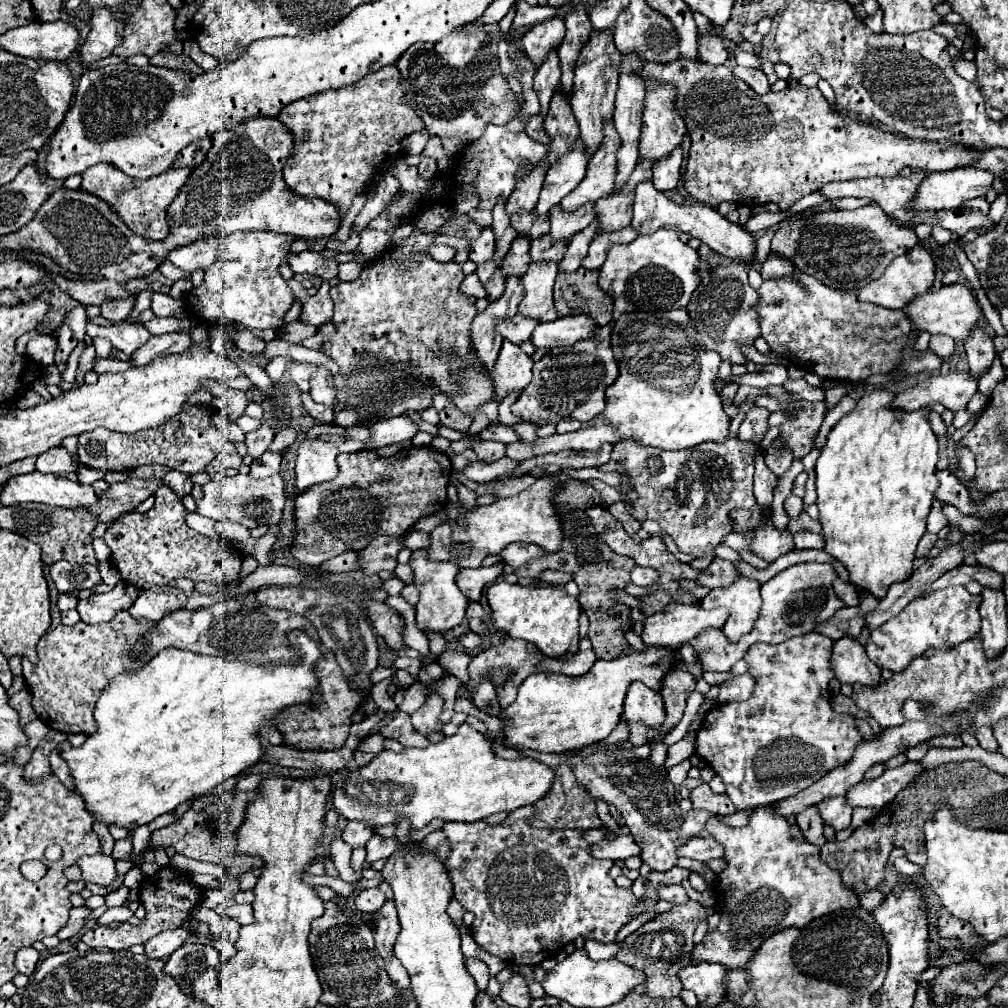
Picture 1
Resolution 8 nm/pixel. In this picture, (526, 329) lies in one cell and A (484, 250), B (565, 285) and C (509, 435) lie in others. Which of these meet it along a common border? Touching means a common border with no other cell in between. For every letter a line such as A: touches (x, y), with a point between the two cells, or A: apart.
A: apart
B: apart
C: apart

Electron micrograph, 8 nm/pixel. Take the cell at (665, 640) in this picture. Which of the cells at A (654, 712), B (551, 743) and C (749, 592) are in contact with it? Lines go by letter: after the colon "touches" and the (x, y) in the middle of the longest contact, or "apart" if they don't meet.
A: apart
B: touches (663, 647)
C: touches (715, 608)

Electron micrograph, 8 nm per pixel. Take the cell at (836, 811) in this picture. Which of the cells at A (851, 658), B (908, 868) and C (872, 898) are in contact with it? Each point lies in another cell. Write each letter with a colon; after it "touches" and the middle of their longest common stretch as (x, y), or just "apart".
A: apart
B: apart
C: apart

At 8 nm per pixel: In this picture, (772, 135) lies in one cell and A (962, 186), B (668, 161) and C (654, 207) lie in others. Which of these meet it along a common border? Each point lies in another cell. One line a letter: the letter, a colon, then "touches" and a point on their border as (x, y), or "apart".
A: touches (949, 170)
B: touches (681, 177)
C: touches (703, 203)

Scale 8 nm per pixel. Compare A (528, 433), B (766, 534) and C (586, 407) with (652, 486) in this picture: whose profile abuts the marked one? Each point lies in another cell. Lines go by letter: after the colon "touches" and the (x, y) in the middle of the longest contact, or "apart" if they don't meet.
A: apart
B: touches (739, 508)
C: apart

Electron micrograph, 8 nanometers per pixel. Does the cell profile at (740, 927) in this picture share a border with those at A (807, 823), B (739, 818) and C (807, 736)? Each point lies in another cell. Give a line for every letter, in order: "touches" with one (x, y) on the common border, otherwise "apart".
A: touches (805, 837)
B: touches (735, 826)
C: touches (760, 806)

